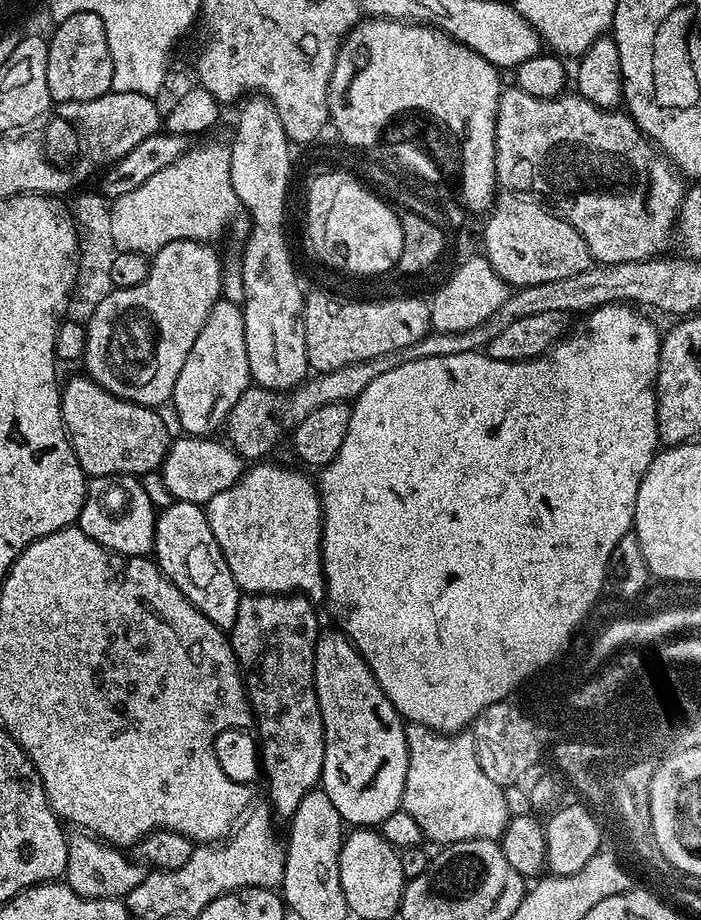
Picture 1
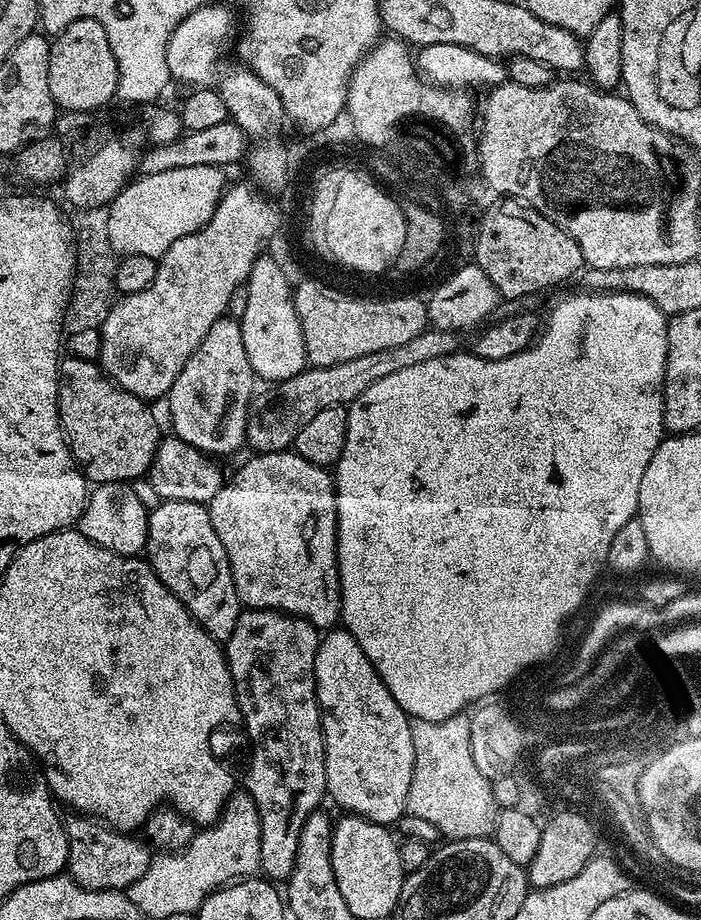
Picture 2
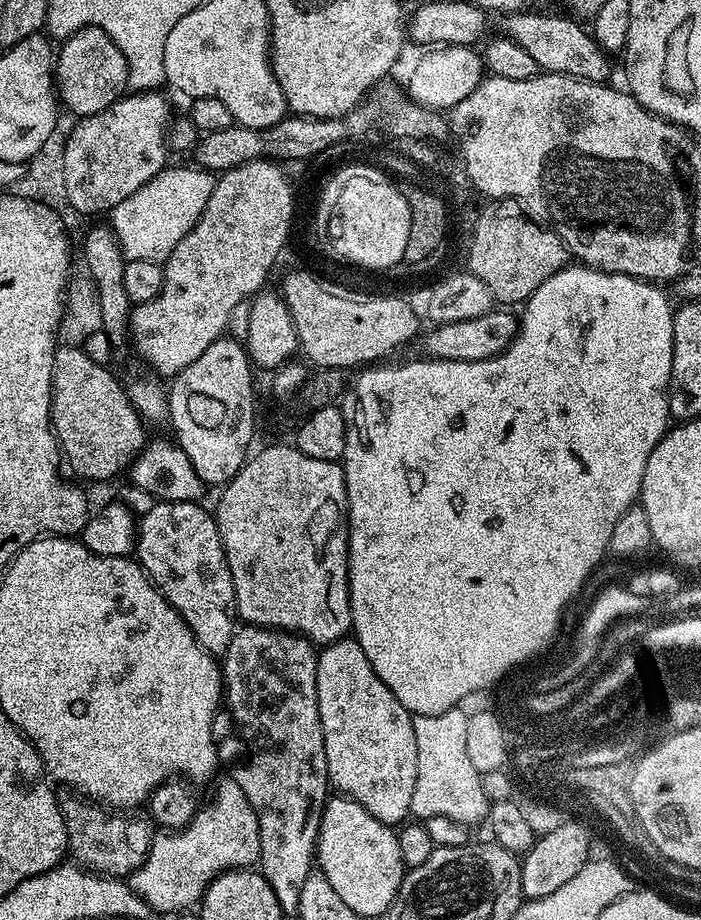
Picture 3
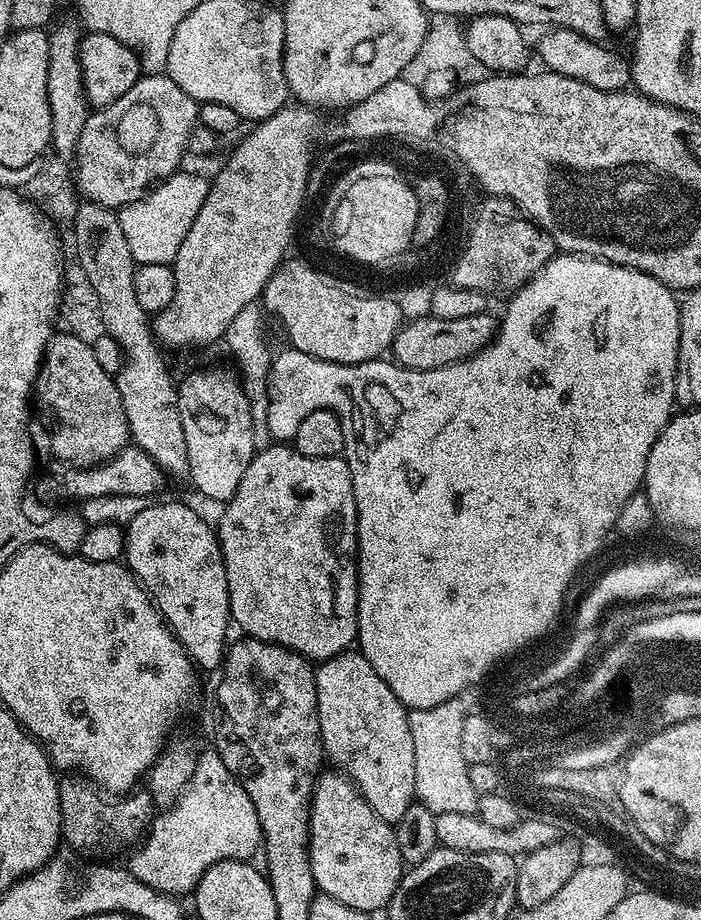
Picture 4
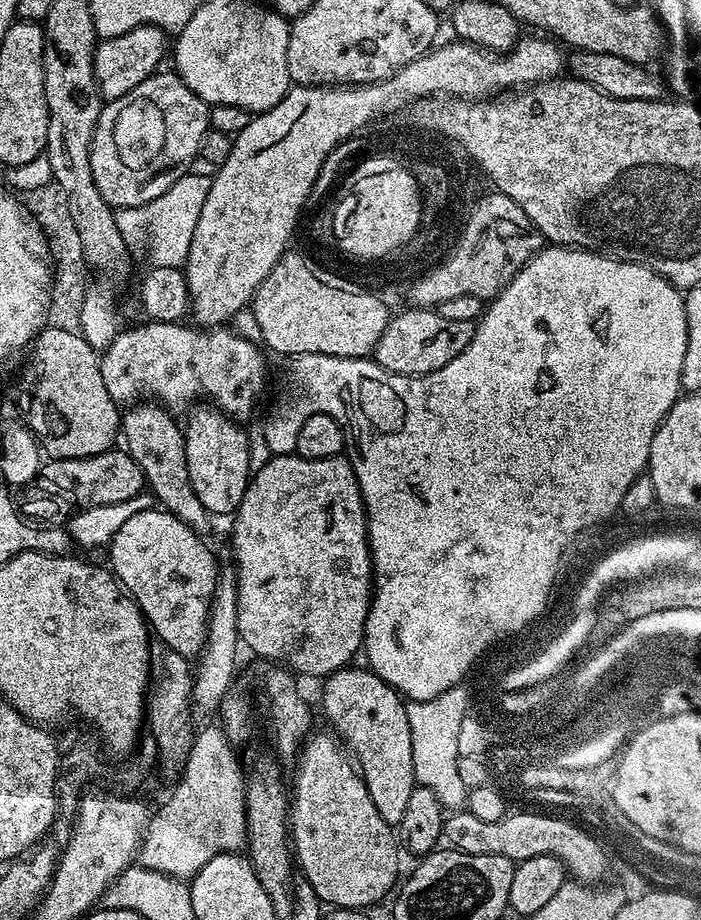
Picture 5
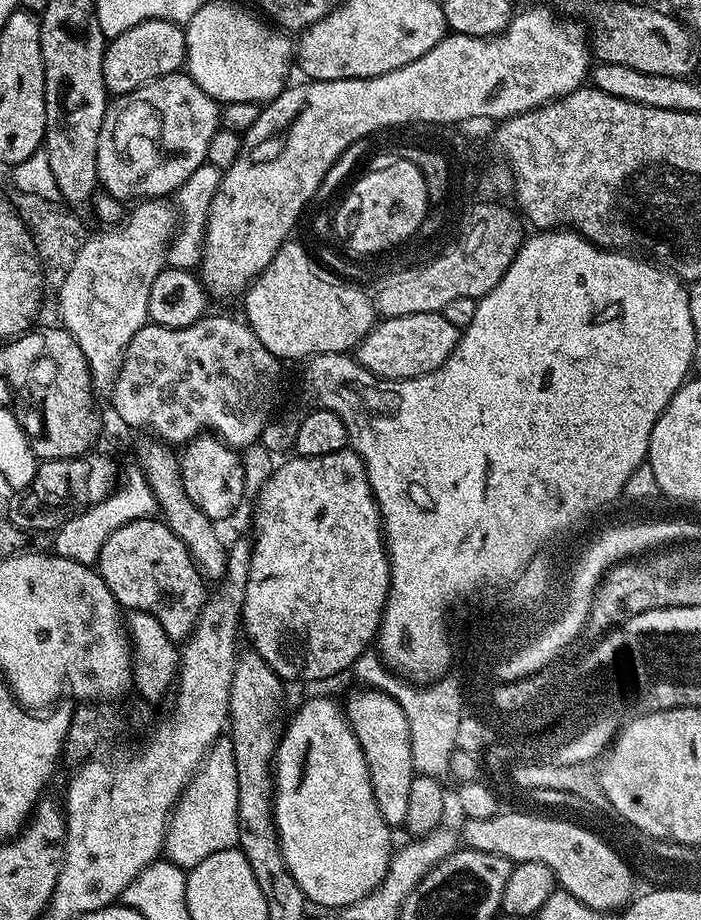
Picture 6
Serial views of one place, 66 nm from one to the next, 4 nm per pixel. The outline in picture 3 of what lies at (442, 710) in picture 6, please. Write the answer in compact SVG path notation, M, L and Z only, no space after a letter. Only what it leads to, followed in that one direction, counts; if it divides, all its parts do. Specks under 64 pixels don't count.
M457 706L446 710L442 714L426 714L425 716L413 716L414 742L418 746L418 774L414 778L414 798L412 799L411 815L416 818L425 816L441 816L442 818L454 818L454 822L465 826L473 826L485 819L488 815L490 801L483 793L480 782L481 775L474 770L474 762L470 762L470 754L466 754L466 722L469 718L467 711Z

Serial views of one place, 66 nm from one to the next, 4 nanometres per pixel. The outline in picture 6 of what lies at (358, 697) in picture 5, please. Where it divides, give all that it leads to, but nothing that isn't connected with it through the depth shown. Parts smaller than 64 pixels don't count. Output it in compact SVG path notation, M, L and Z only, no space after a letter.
M361 687L356 691L360 692L350 693L348 701L343 701L344 715L358 738L358 746L362 746L374 798L378 802L378 810L382 810L382 818L389 826L403 825L410 782L418 775L410 750L410 722L406 722L402 706L398 706L392 696L377 692L375 688Z

